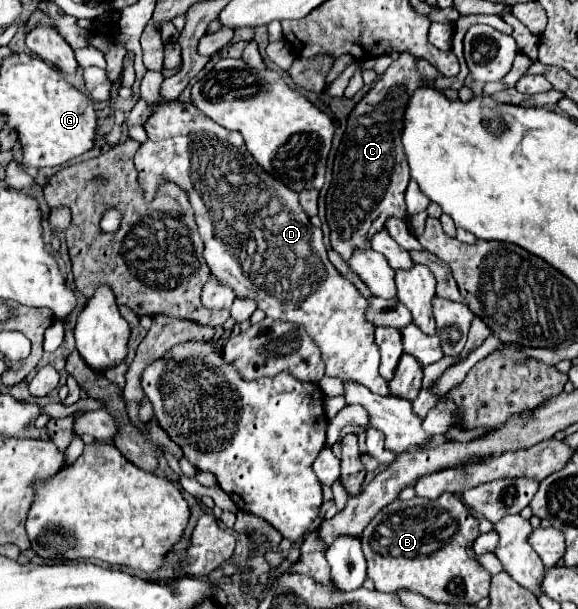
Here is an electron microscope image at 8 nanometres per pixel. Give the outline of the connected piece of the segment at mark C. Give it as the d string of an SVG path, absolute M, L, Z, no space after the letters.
M459 16L453 24L453 48L459 62L461 72L453 78L441 76L435 68L431 68L425 60L415 60L409 52L401 52L397 60L385 70L385 74L371 86L371 90L363 96L363 100L351 110L347 118L347 128L341 140L341 146L335 156L333 164L333 182L327 190L325 204L327 204L327 224L331 230L331 246L341 254L343 260L349 260L353 248L369 248L369 238L379 232L387 220L387 216L405 218L405 188L409 184L409 166L405 154L401 150L401 128L403 128L403 108L419 86L433 86L443 90L447 86L459 90L467 76L467 64L463 60L461 40L471 24L489 24L503 34L511 34L513 28L499 16Z

